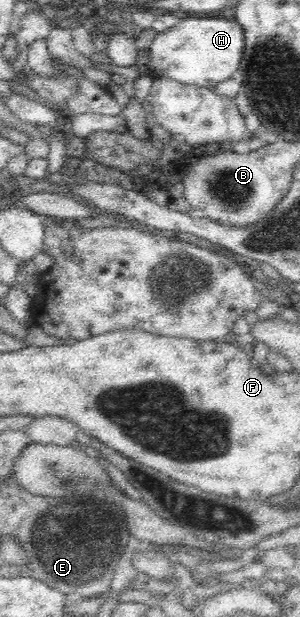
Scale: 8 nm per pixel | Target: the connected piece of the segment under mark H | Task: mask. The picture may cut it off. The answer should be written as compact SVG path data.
M182 19L171 29L157 33L149 49L152 77L168 77L195 87L215 87L239 69L245 47L243 27L235 19Z

